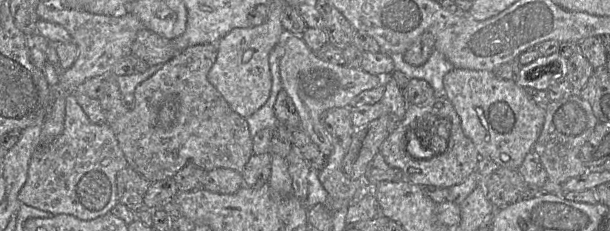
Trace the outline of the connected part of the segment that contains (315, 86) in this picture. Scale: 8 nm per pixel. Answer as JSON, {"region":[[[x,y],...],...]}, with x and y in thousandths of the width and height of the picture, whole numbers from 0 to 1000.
{"region":[[[469,147],[464,165],[464,212],[466,234],[457,273],[462,385],[480,437],[492,511],[492,550],[526,658],[538,675],[544,654],[544,606],[530,541],[531,489],[541,468],[575,463],[585,411],[620,377],[630,359],[630,338],[605,320],[592,294],[574,294],[526,260],[490,152]]]}

